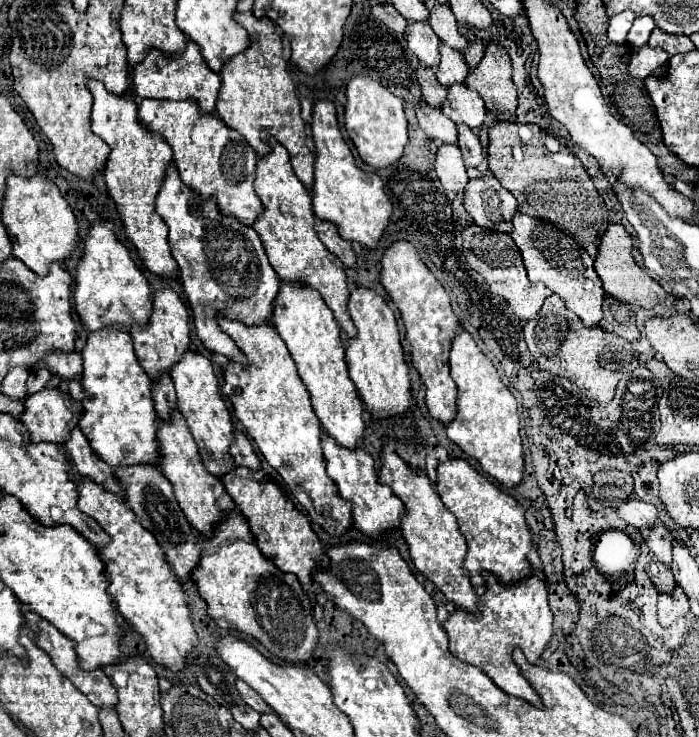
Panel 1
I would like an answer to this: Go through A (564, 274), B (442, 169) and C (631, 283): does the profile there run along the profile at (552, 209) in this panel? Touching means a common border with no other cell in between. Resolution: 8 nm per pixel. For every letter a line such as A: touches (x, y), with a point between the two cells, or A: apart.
A: touches (560, 230)
B: apart
C: touches (600, 241)

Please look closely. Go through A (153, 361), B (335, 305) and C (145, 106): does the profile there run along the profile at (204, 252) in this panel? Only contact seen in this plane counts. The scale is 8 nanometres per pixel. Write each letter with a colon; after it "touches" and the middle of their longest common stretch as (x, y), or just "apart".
A: touches (190, 316)
B: touches (266, 254)
C: touches (208, 198)

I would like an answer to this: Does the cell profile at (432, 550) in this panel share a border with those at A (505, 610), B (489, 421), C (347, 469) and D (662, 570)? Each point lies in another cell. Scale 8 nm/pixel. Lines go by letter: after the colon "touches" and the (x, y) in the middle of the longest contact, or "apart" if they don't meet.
A: touches (469, 610)
B: apart
C: touches (394, 494)
D: apart

